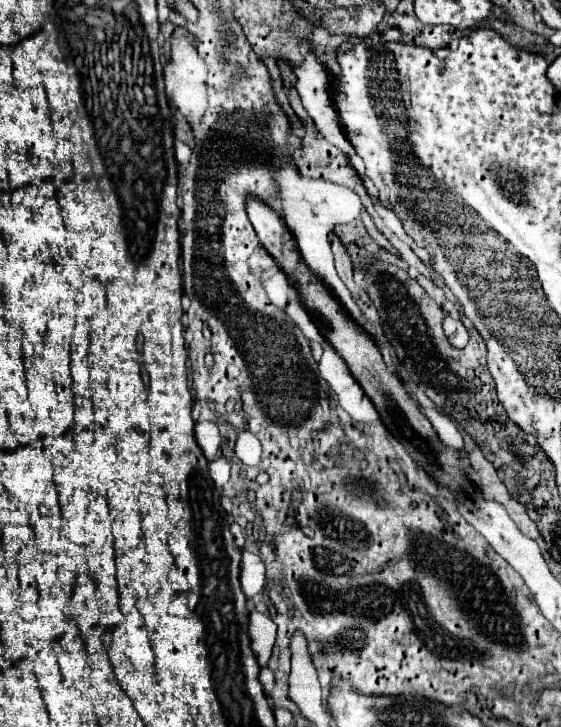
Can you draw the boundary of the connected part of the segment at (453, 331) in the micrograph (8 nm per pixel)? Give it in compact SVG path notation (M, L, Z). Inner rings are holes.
M445 317L445 323L443 323L443 329L445 329L445 335L449 339L449 343L457 349L463 349L469 341L469 331L465 329L465 325L457 319L457 317Z

